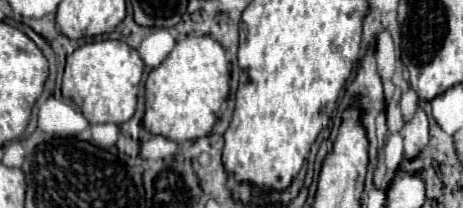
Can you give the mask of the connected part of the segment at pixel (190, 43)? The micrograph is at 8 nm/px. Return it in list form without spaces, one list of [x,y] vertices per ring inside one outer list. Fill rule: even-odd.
[[[209,35],[183,37],[177,41],[167,59],[155,67],[145,83],[145,117],[143,125],[153,135],[175,139],[177,143],[195,141],[209,135],[215,115],[229,93],[229,63],[225,49]]]

